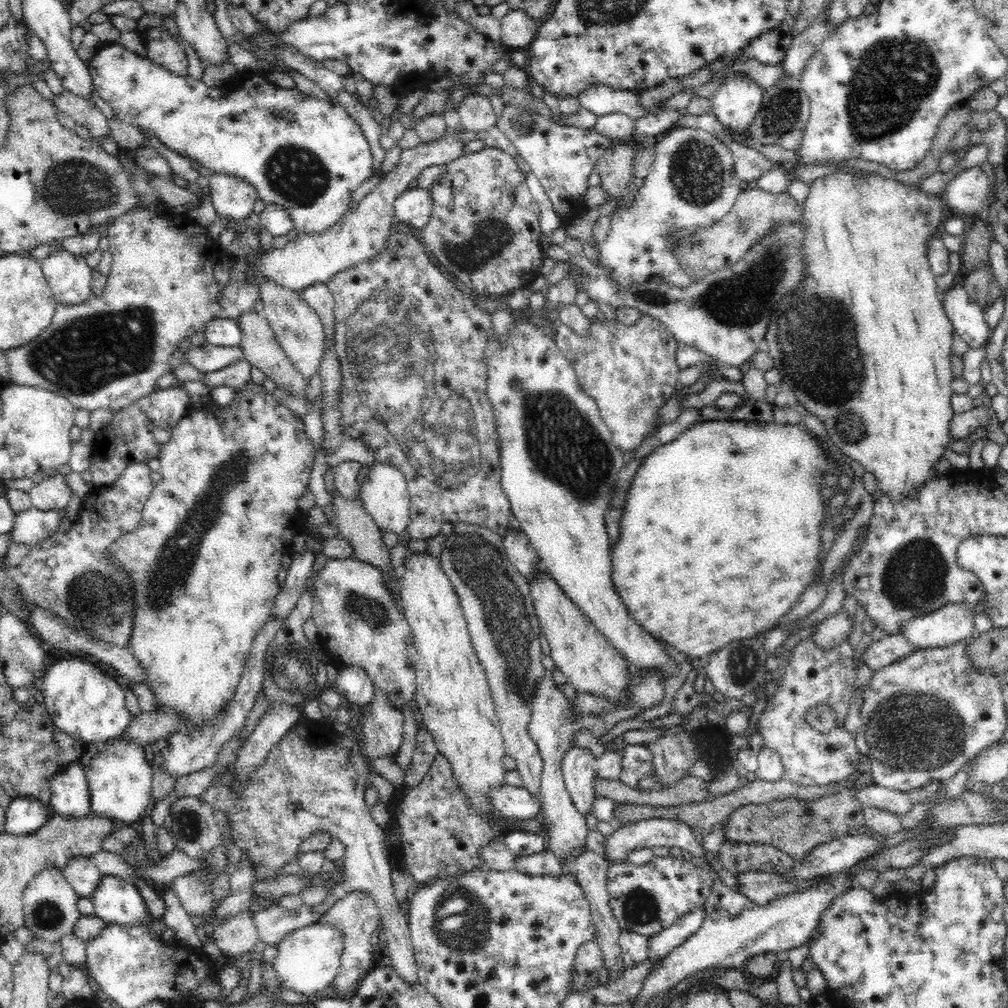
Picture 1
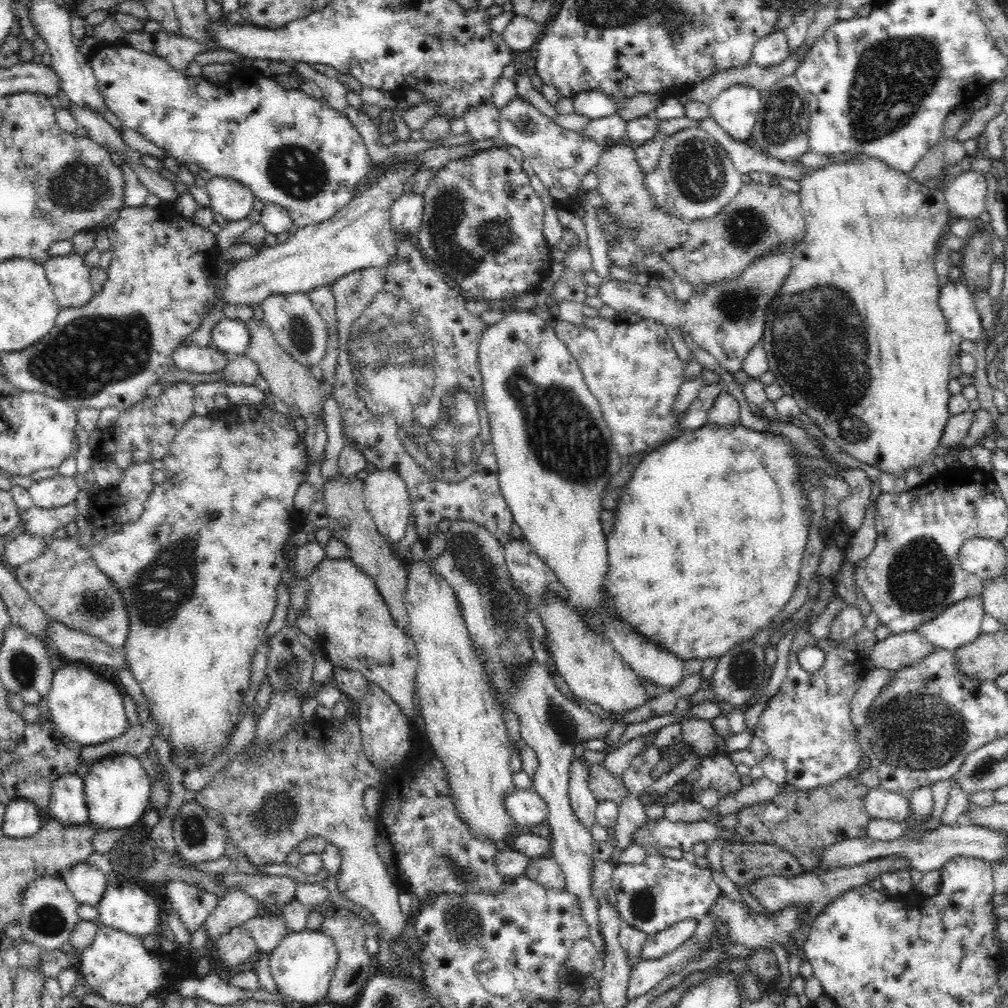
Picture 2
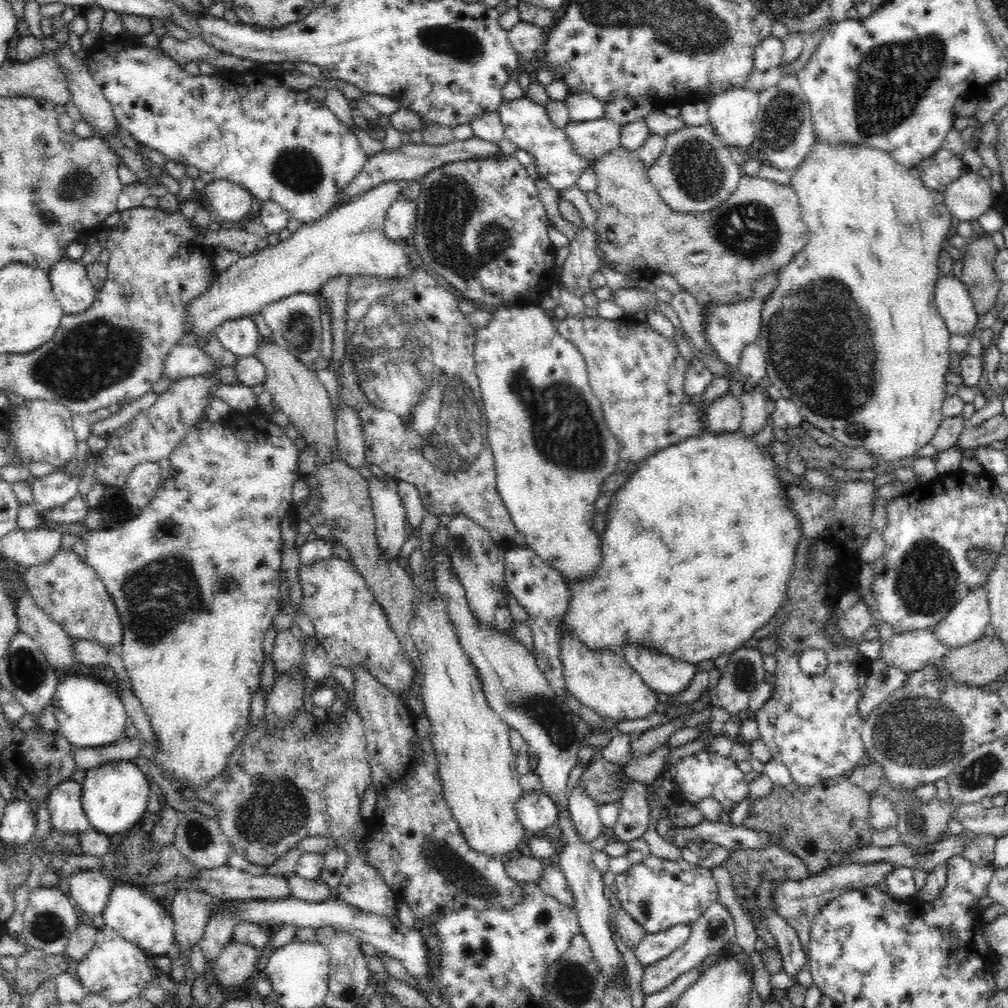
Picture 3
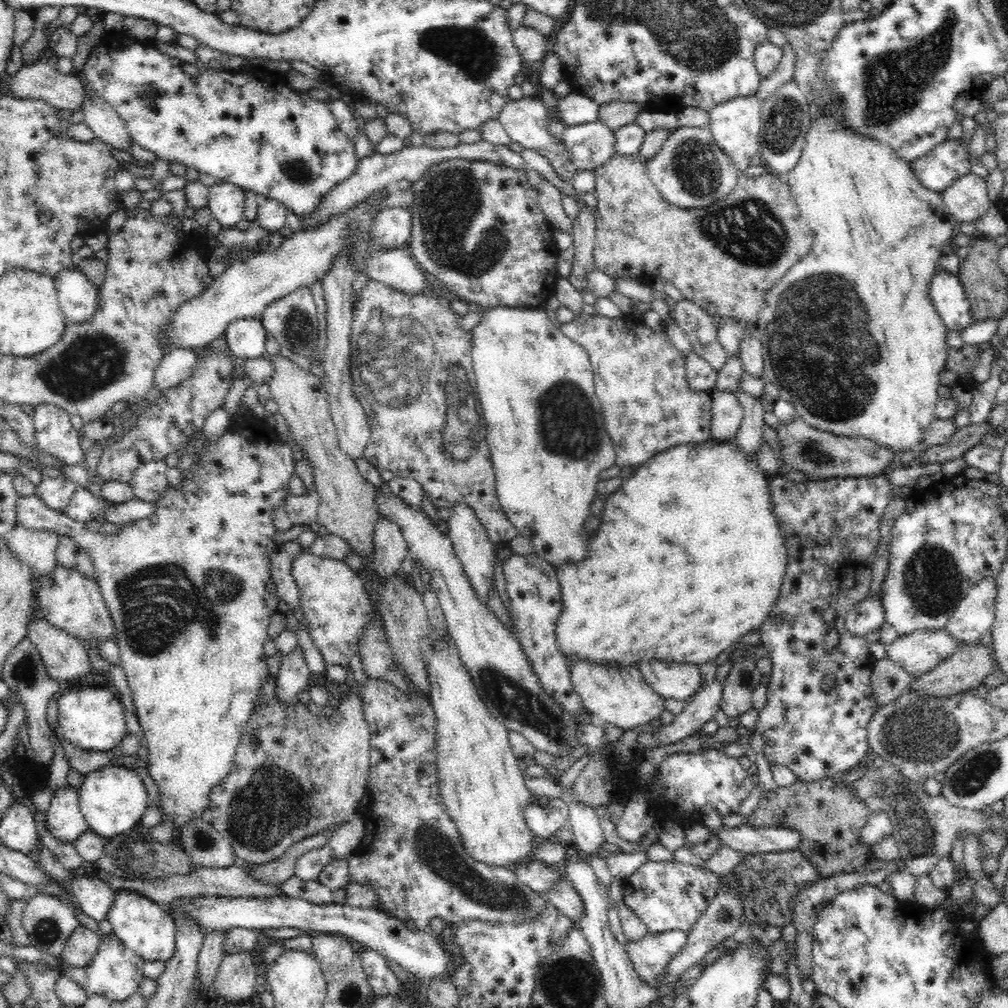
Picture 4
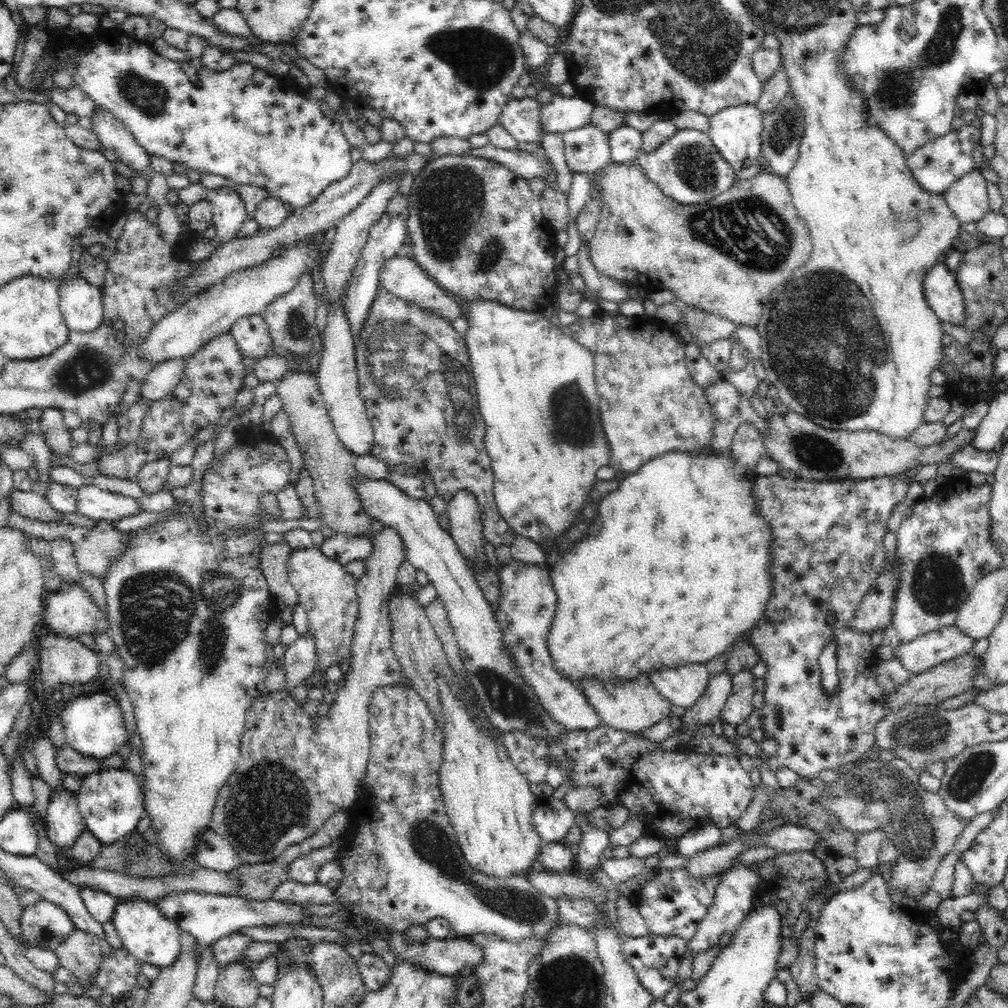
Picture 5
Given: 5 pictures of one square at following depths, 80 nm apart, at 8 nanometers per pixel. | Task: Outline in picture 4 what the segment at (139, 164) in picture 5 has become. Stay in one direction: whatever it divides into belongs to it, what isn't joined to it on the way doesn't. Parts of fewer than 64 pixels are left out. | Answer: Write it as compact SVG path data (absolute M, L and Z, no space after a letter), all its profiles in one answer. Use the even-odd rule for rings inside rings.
M83 87L85 95L83 96L81 111L84 114L84 123L86 123L96 138L104 141L110 148L129 150L131 152L130 133L120 115L104 101L98 93L92 89Z

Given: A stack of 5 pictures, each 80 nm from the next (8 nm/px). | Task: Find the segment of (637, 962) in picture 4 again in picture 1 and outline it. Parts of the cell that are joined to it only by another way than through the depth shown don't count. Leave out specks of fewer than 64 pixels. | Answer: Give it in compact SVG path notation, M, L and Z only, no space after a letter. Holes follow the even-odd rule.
M694 907L689 913L676 920L670 928L665 928L650 937L648 958L657 961L678 946L682 946L701 927L704 919L705 907Z

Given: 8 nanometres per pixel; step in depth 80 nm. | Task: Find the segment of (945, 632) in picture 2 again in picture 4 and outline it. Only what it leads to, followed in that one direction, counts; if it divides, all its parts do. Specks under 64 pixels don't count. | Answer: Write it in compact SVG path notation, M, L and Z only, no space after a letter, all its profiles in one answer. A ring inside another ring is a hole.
M995 576L983 578L959 600L944 628L952 638L963 644L976 643L991 630L997 593Z

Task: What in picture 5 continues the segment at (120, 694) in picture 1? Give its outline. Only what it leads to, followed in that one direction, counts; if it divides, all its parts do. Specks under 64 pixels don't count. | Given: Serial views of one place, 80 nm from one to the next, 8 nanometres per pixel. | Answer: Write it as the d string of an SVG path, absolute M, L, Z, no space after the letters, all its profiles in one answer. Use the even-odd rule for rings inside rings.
M106 690L96 694L76 696L70 702L66 702L64 710L59 717L64 725L66 745L74 748L80 754L98 759L108 758L117 753L129 740L129 732L125 728L124 717L119 707L116 696Z

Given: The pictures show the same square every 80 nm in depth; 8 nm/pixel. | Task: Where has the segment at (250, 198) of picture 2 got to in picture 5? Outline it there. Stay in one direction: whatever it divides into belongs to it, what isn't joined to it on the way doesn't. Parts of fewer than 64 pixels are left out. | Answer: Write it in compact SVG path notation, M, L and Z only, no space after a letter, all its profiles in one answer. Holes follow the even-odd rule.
M222 186L209 190L207 200L212 204L217 238L226 243L240 236L241 226L248 218L240 194L230 186Z

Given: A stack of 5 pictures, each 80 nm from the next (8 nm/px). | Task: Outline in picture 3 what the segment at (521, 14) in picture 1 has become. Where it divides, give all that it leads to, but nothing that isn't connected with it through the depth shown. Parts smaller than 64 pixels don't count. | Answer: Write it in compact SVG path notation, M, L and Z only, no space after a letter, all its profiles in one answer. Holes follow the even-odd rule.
M520 20L510 30L507 30L507 37L512 48L530 60L534 58L538 50L542 50L547 33L548 30Z

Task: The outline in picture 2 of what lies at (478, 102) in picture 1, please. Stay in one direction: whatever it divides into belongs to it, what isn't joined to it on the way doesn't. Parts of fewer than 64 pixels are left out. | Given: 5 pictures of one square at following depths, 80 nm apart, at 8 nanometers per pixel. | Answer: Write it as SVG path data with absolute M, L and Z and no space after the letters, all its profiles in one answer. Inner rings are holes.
M492 103L468 107L462 118L474 141L488 140L499 134L499 108Z

